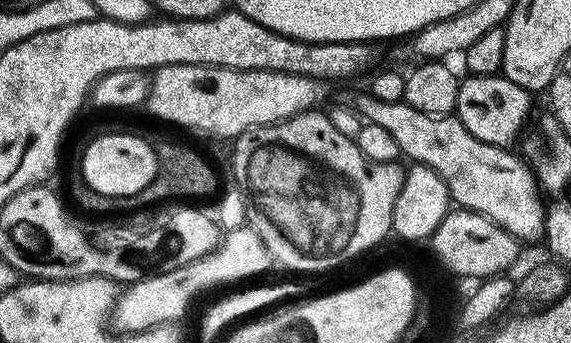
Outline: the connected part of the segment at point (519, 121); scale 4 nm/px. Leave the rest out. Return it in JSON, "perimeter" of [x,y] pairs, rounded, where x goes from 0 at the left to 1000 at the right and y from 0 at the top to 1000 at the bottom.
{"perimeter":[[[877,213],[855,222],[823,216],[804,236],[795,332],[806,362],[813,362],[813,373],[820,373],[820,385],[834,397],[834,408],[848,408],[848,420],[863,426],[891,429],[893,411],[900,399],[905,405],[923,364],[928,286],[930,265],[911,257],[911,245],[897,245],[897,233],[879,224]]]}

